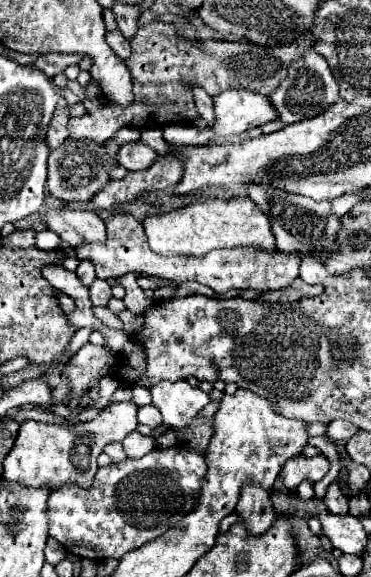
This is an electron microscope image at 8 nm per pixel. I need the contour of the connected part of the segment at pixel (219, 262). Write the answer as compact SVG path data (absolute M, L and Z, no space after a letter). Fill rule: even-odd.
M115 213L105 221L107 241L95 245L81 245L75 251L79 261L87 259L95 265L95 273L99 279L115 279L127 273L143 273L153 277L163 277L169 281L199 281L215 289L219 295L229 289L257 289L257 291L273 291L291 285L291 281L299 275L301 253L281 253L279 249L253 249L253 247L237 247L237 249L215 249L205 257L173 257L159 255L147 247L147 237L143 225L131 213Z

